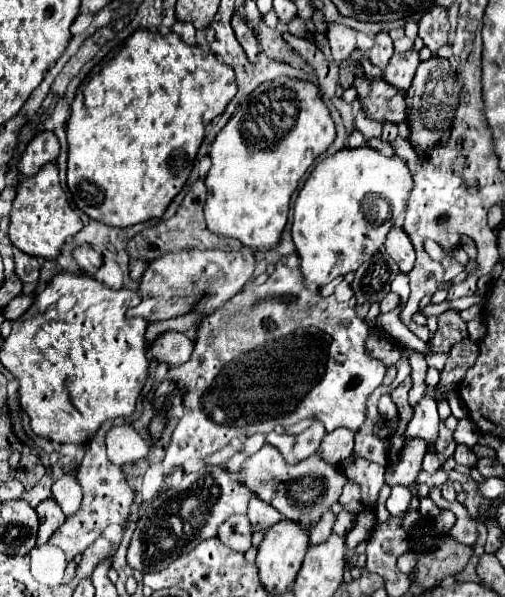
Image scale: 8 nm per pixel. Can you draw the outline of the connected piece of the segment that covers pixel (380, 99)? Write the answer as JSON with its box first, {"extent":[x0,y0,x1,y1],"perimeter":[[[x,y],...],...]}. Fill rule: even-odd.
{"extent":[354,75,406,123],"perimeter":[[[356,75],[354,89],[356,89],[356,97],[360,99],[360,105],[368,119],[376,119],[382,123],[386,121],[402,123],[406,119],[404,93],[394,91],[392,85],[384,83],[384,79],[368,81]]]}

